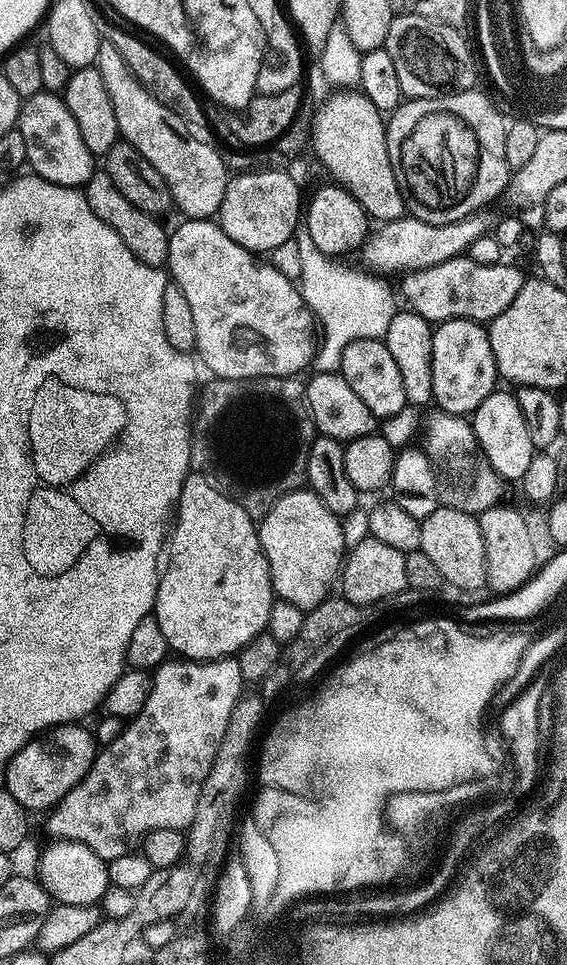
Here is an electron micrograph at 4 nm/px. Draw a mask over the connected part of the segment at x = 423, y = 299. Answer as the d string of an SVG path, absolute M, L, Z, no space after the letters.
M466 254L455 256L446 262L438 262L429 268L414 268L403 273L400 280L399 295L411 311L417 312L433 325L442 324L446 320L475 320L490 322L518 294L524 285L525 277L515 263L479 264Z

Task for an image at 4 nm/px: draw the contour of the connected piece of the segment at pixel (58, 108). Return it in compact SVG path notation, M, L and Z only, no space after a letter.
M41 90L27 97L20 105L18 127L26 141L27 167L35 175L67 188L80 188L87 184L94 171L94 157L90 150L86 150L78 122L74 122L74 114L70 114L63 95Z

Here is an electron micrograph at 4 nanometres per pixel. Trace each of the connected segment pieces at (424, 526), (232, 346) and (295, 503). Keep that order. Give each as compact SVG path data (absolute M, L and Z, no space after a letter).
M439 507L426 519L420 521L422 542L420 550L433 560L434 567L442 574L445 583L461 590L479 593L487 585L486 542L482 542L479 519L473 513Z
M191 218L183 221L175 229L171 229L168 238L168 262L167 271L170 273L171 279L182 290L182 294L186 294L186 298L190 301L190 311L194 314L194 327L198 338L196 339L196 352L201 365L204 364L209 368L213 377L222 379L254 379L259 376L288 376L295 377L300 374L304 367L308 368L313 363L313 356L316 353L318 345L318 332L314 327L314 317L303 300L299 287L293 281L288 280L276 268L263 259L257 258L253 253L247 252L242 246L238 246L238 242L234 242L220 228L219 223L215 219L193 220Z
M311 490L285 493L258 520L260 545L272 575L272 591L279 599L302 609L317 608L329 599L346 554L344 526Z

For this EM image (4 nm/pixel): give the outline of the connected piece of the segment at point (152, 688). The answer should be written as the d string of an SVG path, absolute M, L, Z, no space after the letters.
M169 658L151 673L148 696L140 712L123 725L120 736L97 751L90 770L47 813L48 832L53 841L73 840L90 846L106 862L133 851L154 830L186 830L194 818L202 784L210 773L214 756L234 706L246 685L234 658L186 660Z

